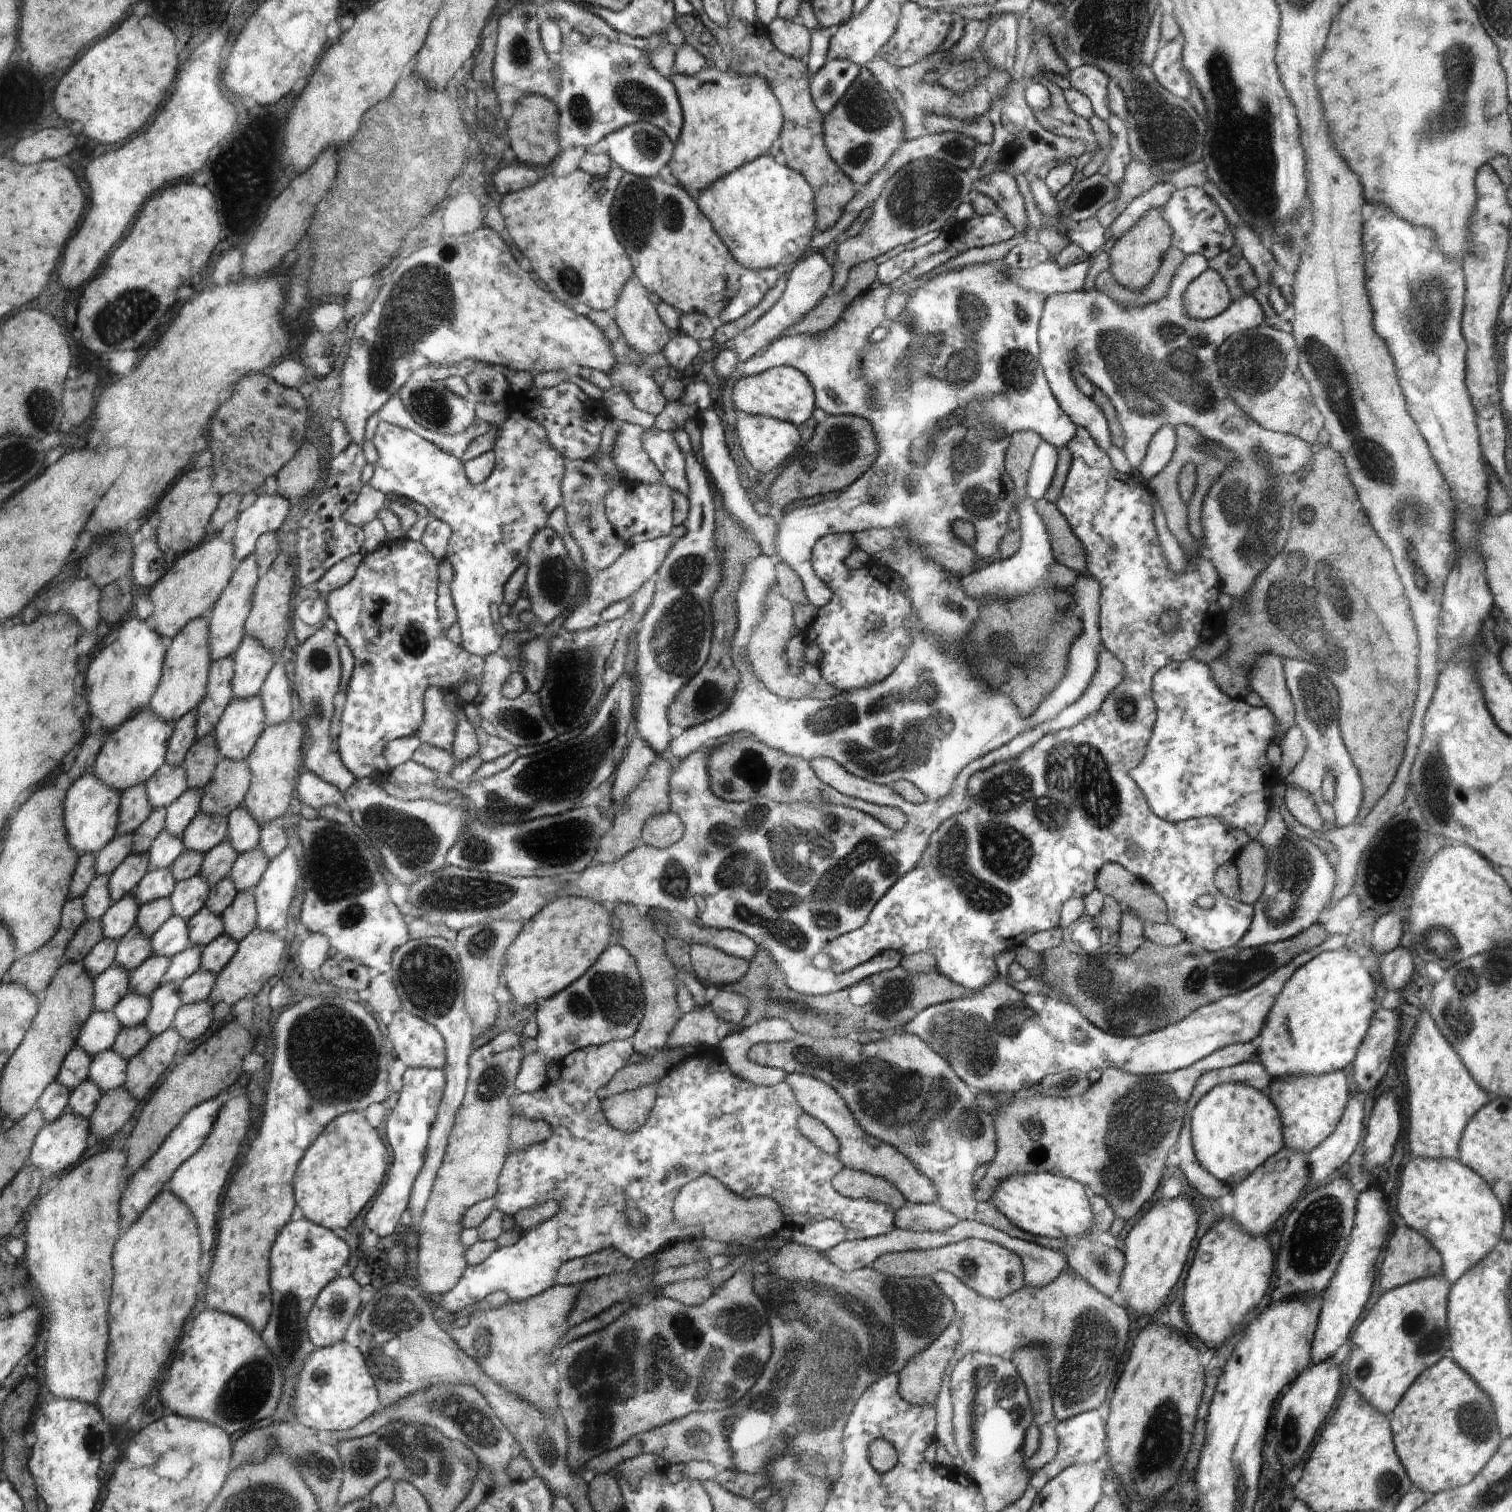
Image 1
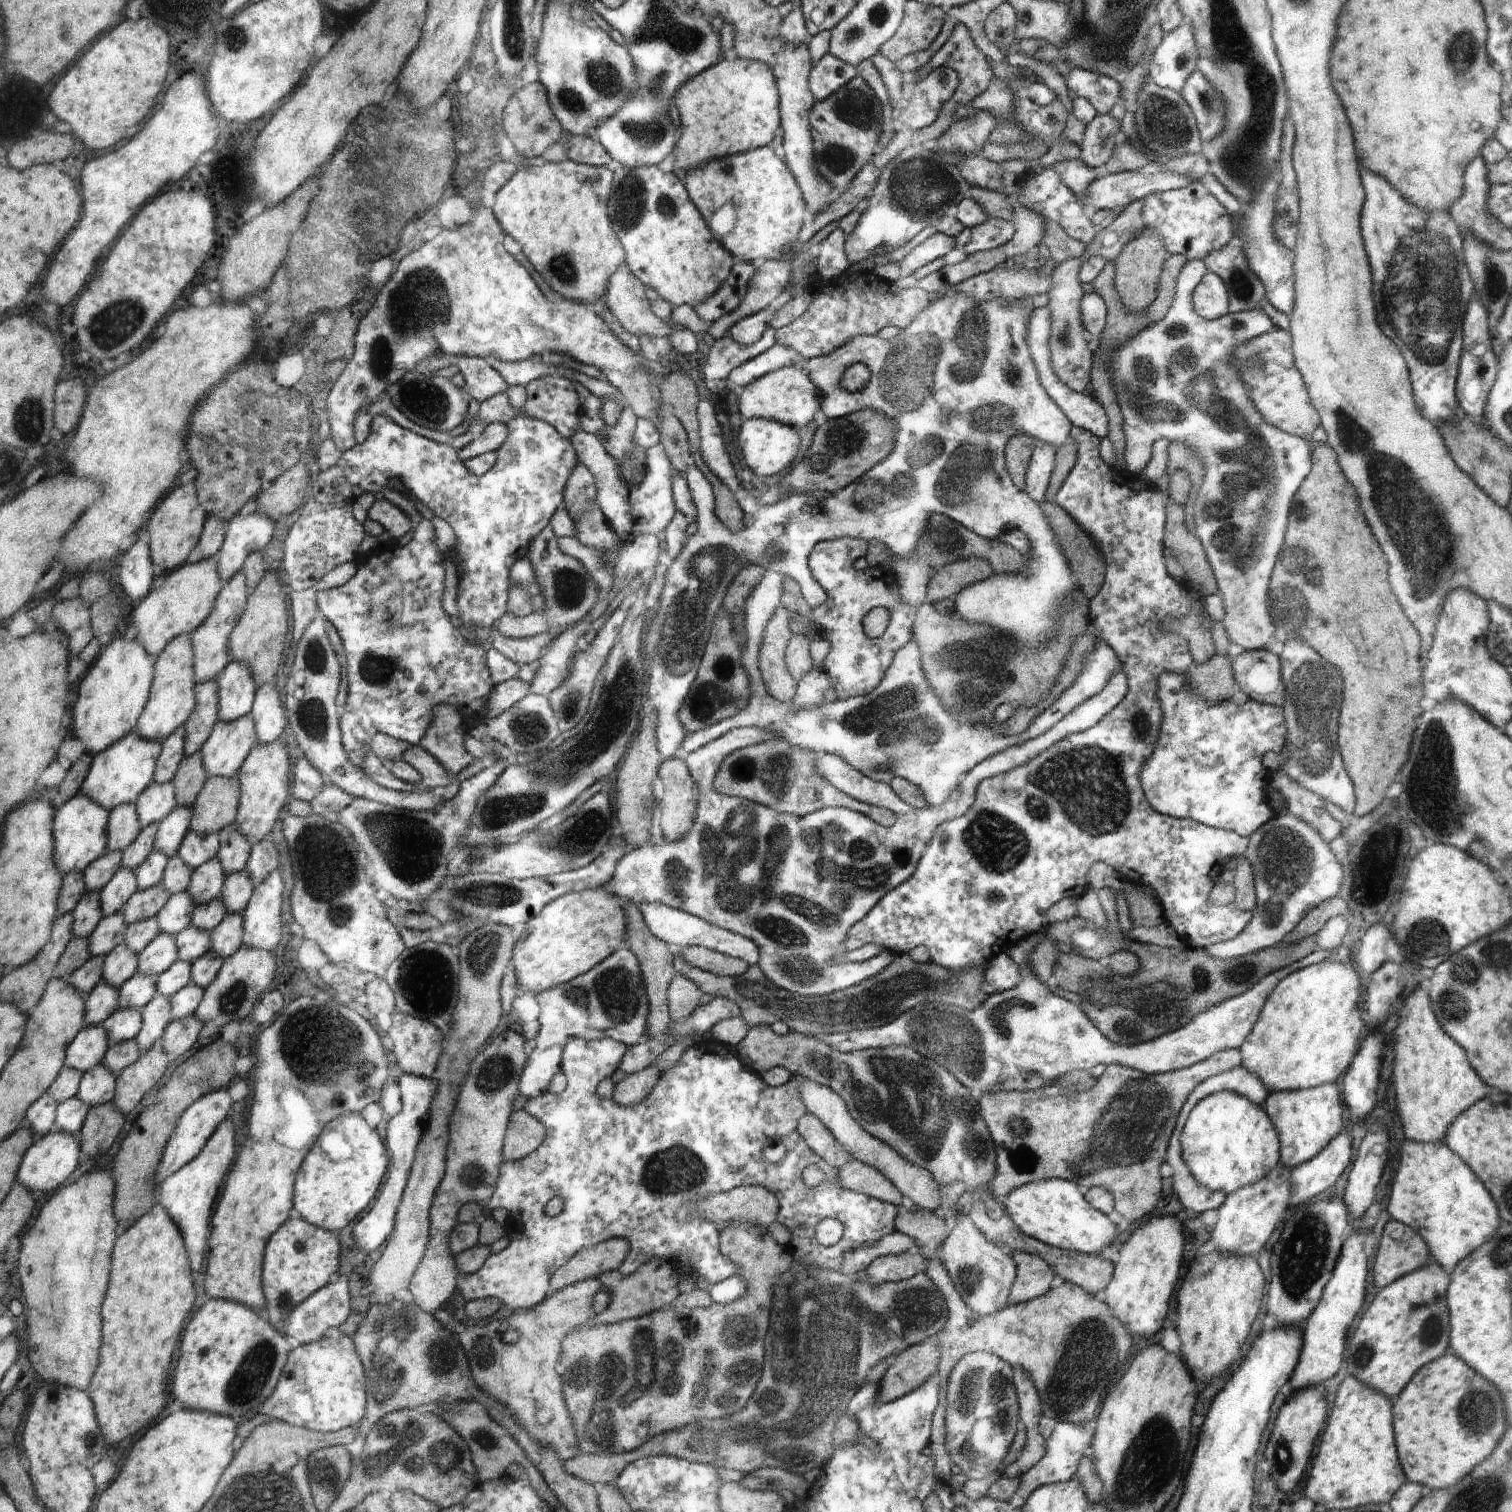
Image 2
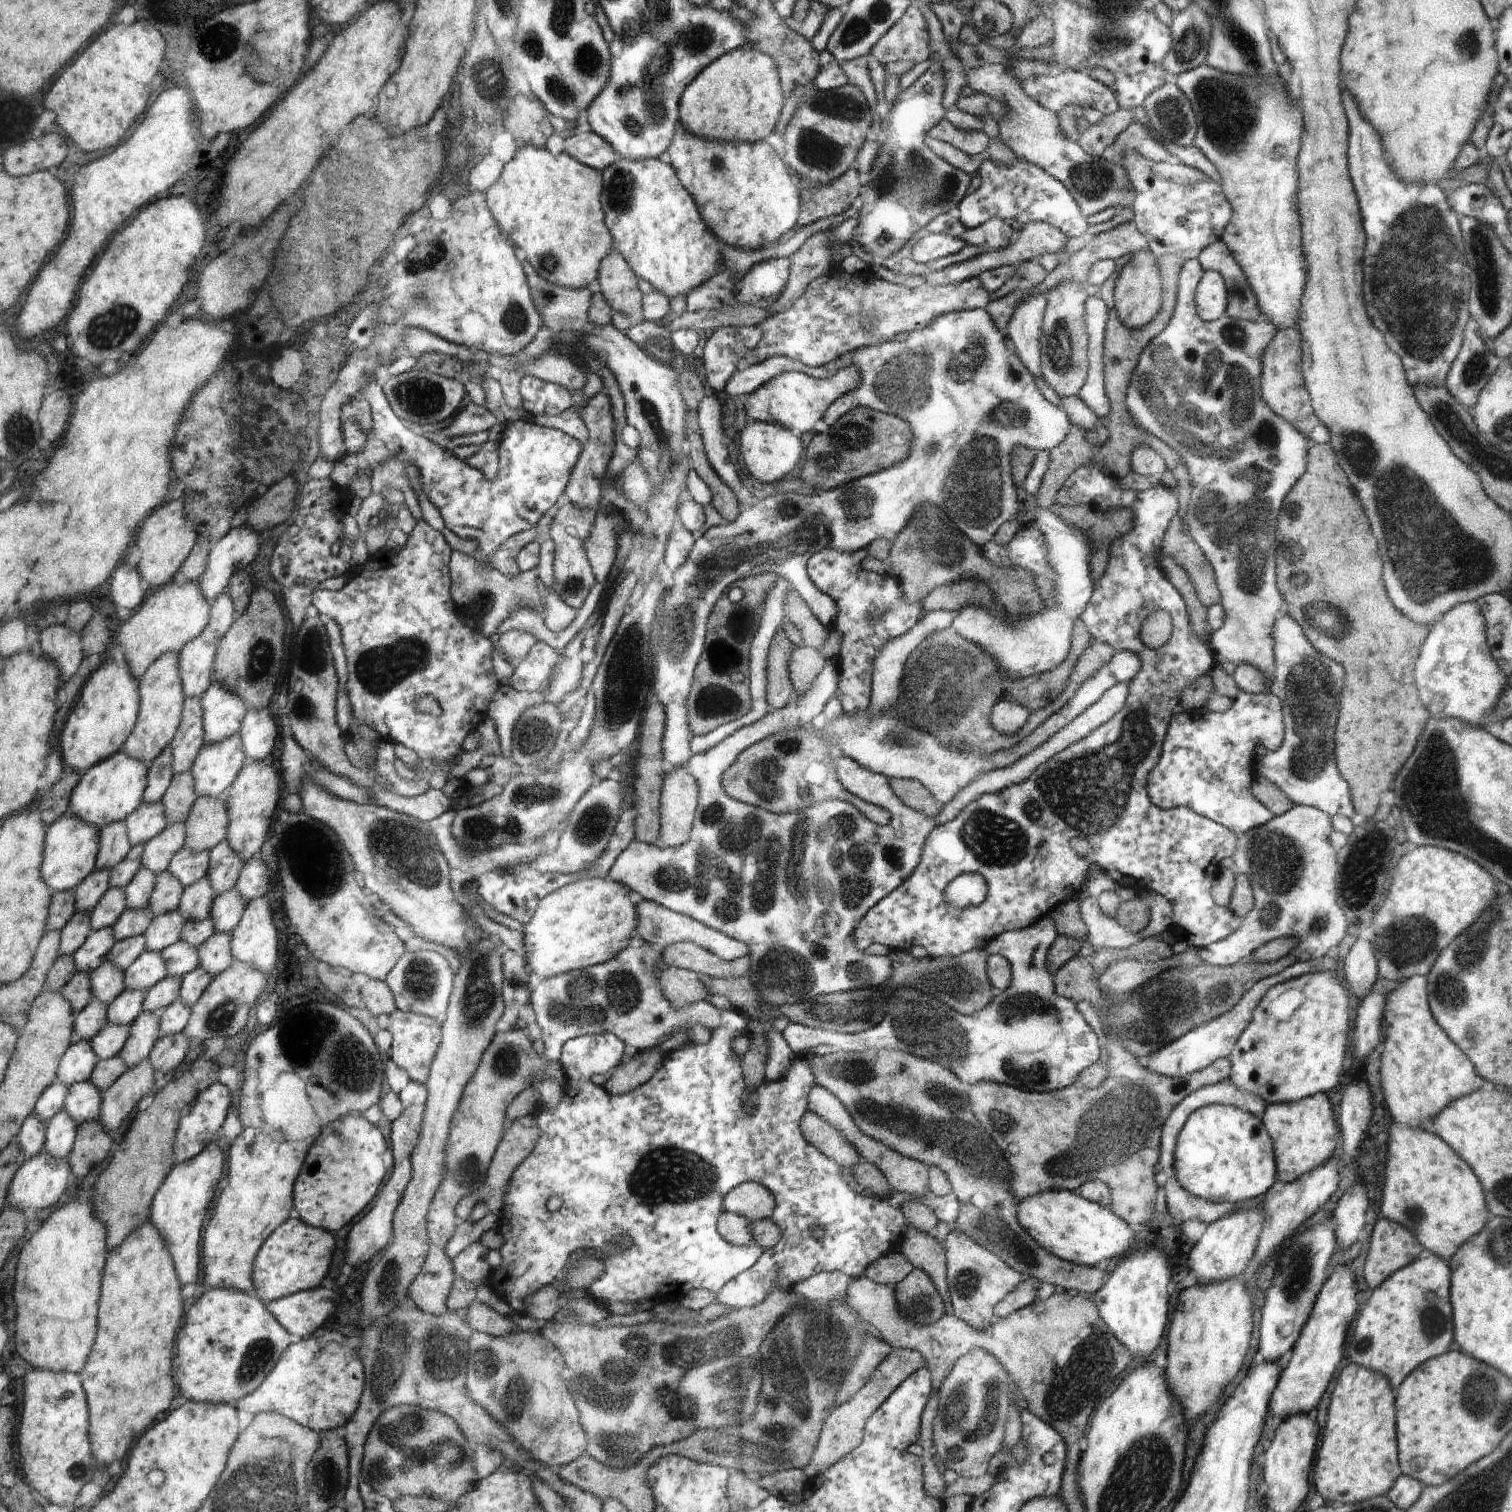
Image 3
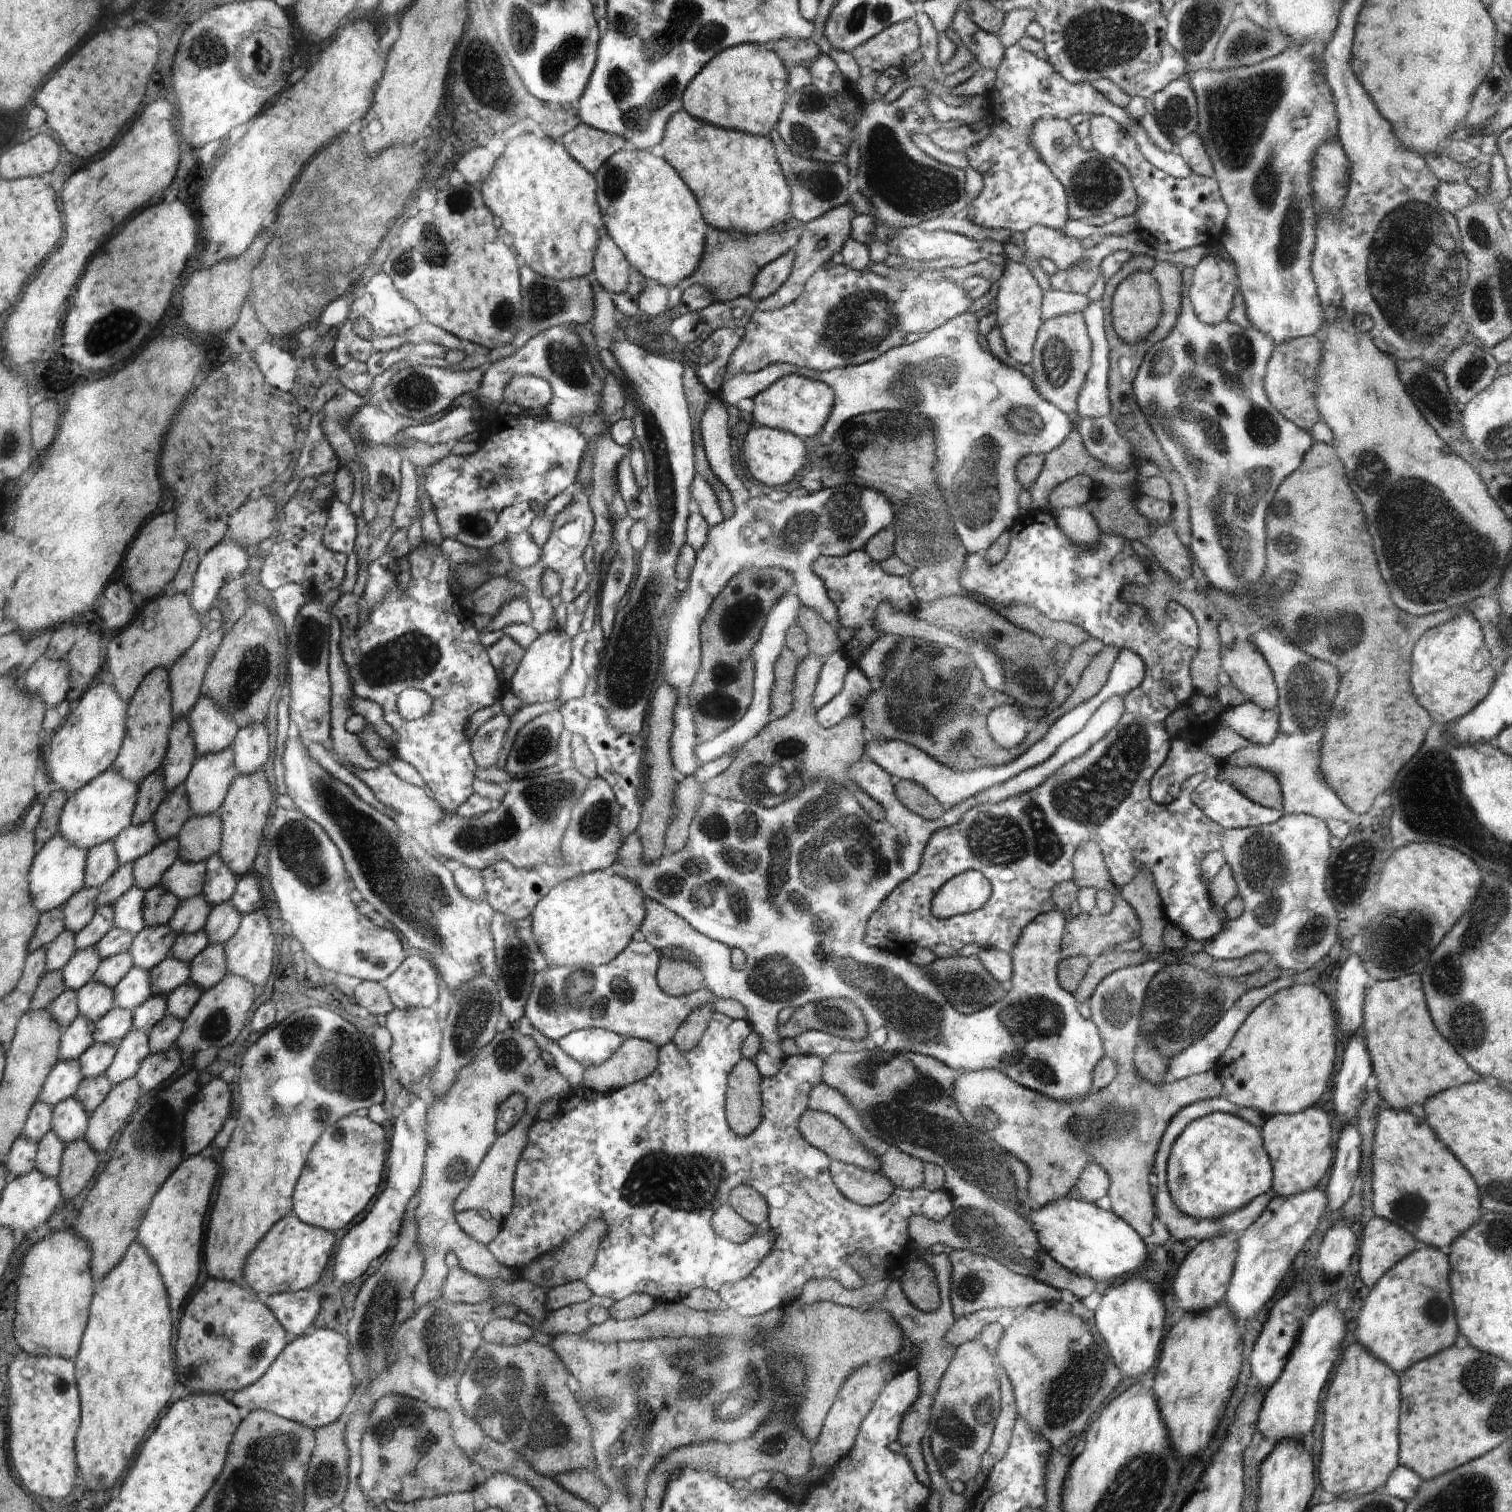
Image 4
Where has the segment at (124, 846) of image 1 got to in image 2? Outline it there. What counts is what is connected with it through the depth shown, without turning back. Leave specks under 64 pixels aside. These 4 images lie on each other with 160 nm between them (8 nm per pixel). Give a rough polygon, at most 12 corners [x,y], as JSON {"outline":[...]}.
{"outline":[[107,852],[84,870],[86,891],[100,892],[120,869],[121,852]]}

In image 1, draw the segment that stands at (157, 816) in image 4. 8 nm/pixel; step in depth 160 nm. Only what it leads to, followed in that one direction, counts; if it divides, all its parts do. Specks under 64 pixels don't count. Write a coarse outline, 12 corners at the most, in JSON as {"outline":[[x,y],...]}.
{"outline":[[215,736],[199,738],[186,753],[189,788],[212,780],[220,752]]}

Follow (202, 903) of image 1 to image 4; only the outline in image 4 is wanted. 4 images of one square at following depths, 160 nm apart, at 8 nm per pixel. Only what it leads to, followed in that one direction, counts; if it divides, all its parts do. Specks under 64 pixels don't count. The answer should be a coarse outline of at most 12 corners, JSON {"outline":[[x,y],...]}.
{"outline":[[169,924],[145,925],[129,948],[133,966],[152,970],[170,954]]}

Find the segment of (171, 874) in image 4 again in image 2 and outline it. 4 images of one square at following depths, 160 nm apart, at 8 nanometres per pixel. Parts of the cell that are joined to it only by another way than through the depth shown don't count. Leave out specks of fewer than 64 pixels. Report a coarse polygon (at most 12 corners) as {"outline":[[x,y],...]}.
{"outline":[[188,831],[177,854],[192,870],[217,857],[217,833]]}

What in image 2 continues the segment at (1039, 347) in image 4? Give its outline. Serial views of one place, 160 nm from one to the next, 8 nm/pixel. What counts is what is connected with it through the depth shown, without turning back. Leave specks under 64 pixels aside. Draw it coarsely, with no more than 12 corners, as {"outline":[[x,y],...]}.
{"outline":[[1085,255],[1050,275],[1050,366],[1089,393],[1093,354],[1081,322]]}

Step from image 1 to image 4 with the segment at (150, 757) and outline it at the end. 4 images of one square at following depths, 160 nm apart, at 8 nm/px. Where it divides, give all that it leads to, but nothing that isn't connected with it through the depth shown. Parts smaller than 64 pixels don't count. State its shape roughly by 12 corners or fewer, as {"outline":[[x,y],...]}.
{"outline":[[105,770],[70,794],[61,832],[91,849],[133,822],[140,784]]}

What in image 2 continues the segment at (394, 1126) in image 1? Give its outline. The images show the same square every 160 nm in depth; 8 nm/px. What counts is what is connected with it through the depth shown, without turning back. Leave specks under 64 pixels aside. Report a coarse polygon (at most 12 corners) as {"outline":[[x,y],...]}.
{"outline":[[402,1074],[401,1110],[388,1122],[393,1155],[372,1209],[354,1226],[368,1254],[392,1236],[436,1078]]}

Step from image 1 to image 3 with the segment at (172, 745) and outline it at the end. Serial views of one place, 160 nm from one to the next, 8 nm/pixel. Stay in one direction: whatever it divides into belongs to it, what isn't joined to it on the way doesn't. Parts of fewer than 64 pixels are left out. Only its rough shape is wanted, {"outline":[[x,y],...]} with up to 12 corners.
{"outline":[[170,745],[148,765],[143,802],[160,801],[171,784]]}

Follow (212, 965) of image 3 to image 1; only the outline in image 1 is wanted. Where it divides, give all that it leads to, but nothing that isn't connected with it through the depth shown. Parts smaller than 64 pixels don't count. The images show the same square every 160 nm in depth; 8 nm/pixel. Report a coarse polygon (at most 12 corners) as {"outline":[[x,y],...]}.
{"outline":[[238,891],[221,914],[227,935],[240,942],[257,926],[254,895]]}

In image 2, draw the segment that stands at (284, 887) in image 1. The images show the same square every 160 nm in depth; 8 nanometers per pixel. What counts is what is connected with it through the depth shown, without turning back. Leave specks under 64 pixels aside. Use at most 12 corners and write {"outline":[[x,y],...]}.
{"outline":[[279,869],[255,884],[242,912],[242,944],[280,942],[284,880]]}

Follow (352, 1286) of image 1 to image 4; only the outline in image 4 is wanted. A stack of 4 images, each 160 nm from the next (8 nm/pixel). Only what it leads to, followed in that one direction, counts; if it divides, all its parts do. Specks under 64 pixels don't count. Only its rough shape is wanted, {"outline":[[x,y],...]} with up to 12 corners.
{"outline":[[311,1288],[272,1293],[265,1301],[278,1322],[299,1337],[321,1309]]}

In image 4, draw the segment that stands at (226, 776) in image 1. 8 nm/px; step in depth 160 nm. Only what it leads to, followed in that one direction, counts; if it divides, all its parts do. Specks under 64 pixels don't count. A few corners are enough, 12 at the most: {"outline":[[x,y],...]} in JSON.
{"outline":[[192,814],[182,825],[178,860],[208,862],[221,850],[218,814]]}

